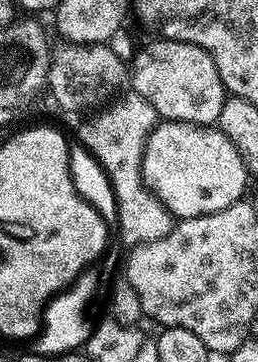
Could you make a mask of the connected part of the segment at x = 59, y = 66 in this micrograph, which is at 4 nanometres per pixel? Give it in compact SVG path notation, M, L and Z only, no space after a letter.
M67 43L54 52L47 89L63 110L69 113L94 110L106 104L123 87L121 85L126 84L126 62L123 63L110 47L100 43Z

